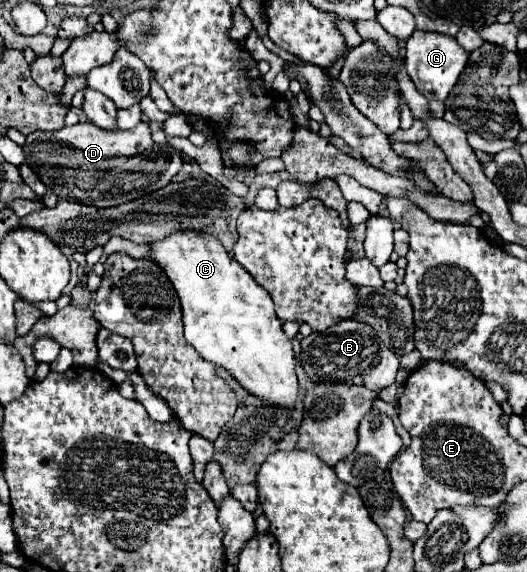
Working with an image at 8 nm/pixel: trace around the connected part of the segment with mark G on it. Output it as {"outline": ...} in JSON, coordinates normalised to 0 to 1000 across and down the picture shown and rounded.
{"outline":[[[784,54],[784,61],[769,75],[769,121],[787,145],[791,159],[810,170],[814,177],[844,177],[856,163],[860,149],[867,145],[882,110],[886,110],[886,89],[867,79],[860,65],[829,61],[818,54]]]}

